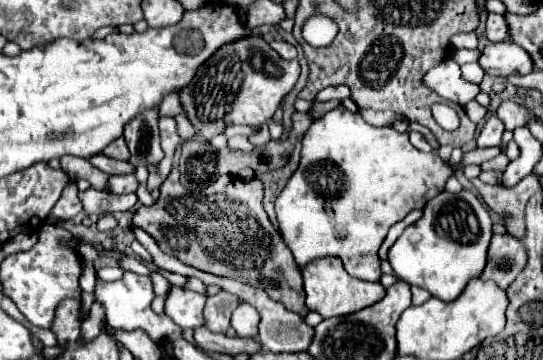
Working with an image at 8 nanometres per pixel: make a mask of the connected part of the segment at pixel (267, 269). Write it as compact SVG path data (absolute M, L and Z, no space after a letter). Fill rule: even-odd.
M174 168L160 188L160 200L154 202L150 210L144 210L144 216L138 216L136 212L134 222L138 228L156 230L148 234L156 240L162 252L172 254L180 262L198 270L262 288L270 298L282 302L288 310L304 318L310 310L304 302L302 274L280 232L264 212L262 198L264 182L260 178L244 182L234 176L220 176L216 184L200 194L192 194L180 184L180 172Z

